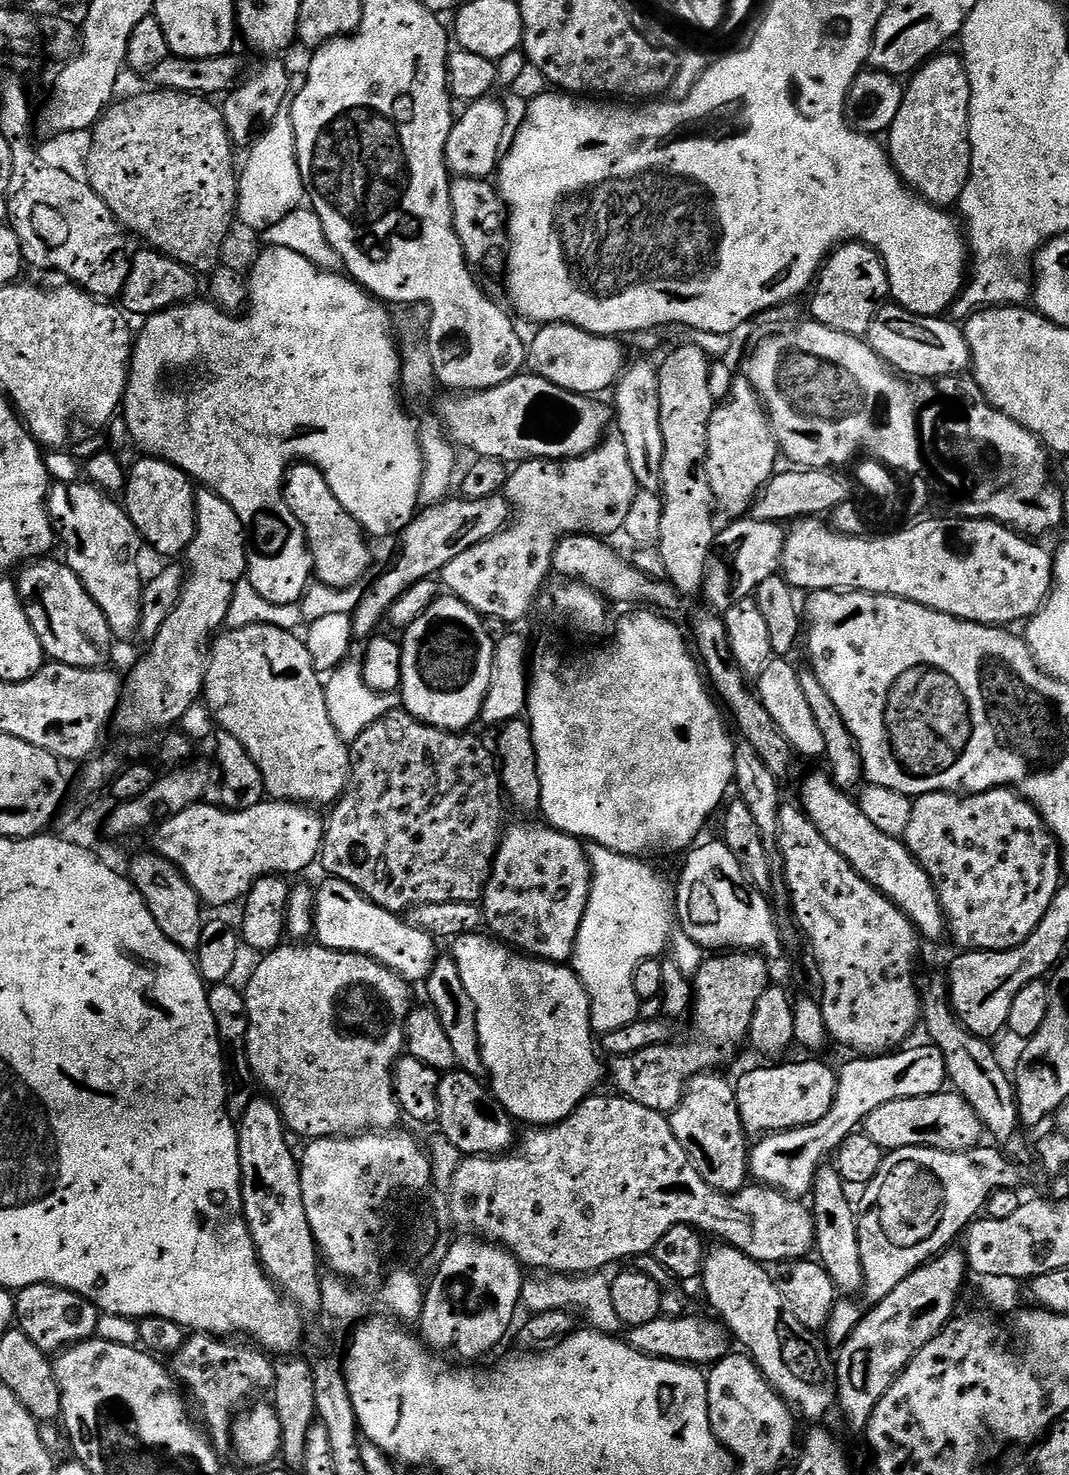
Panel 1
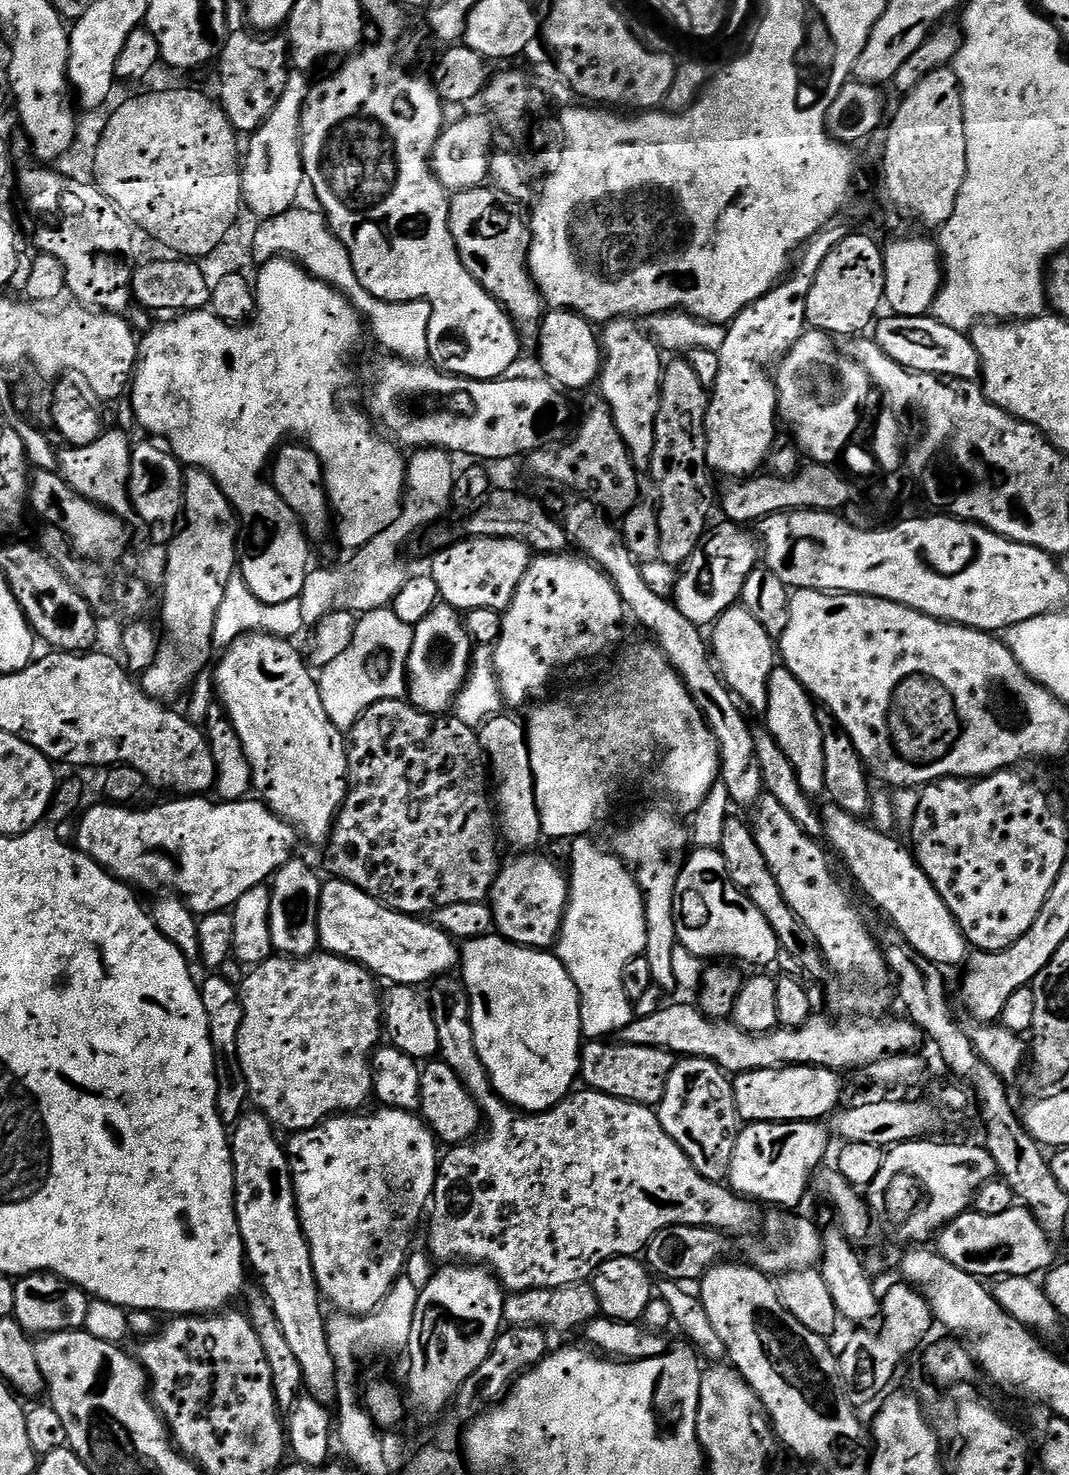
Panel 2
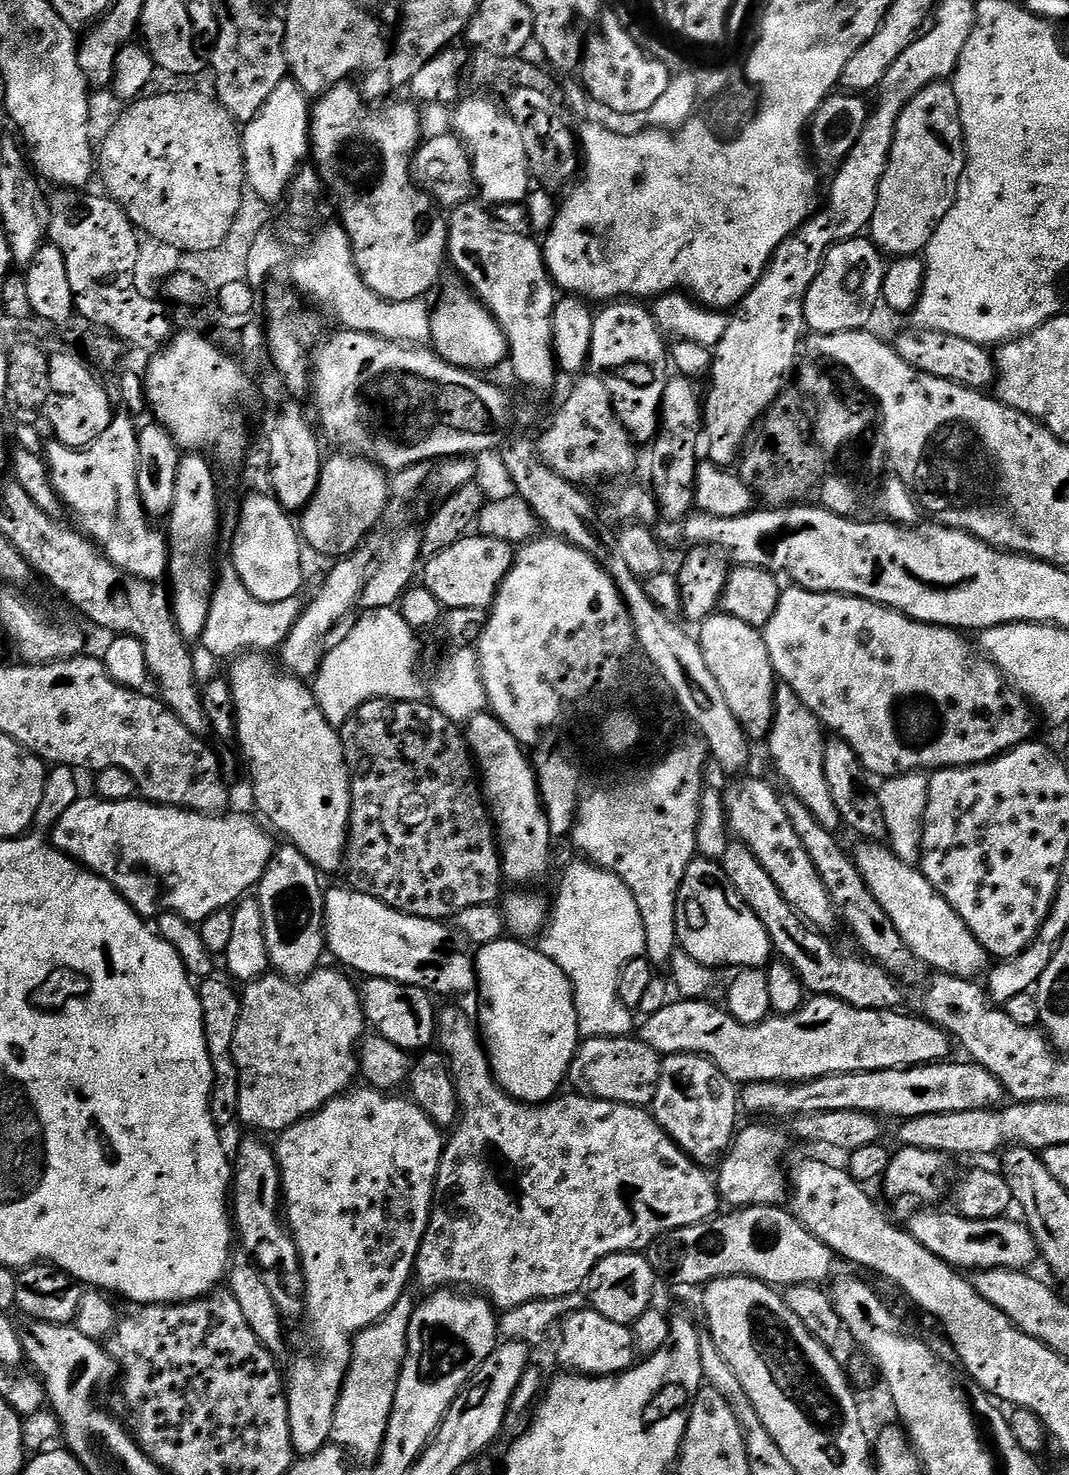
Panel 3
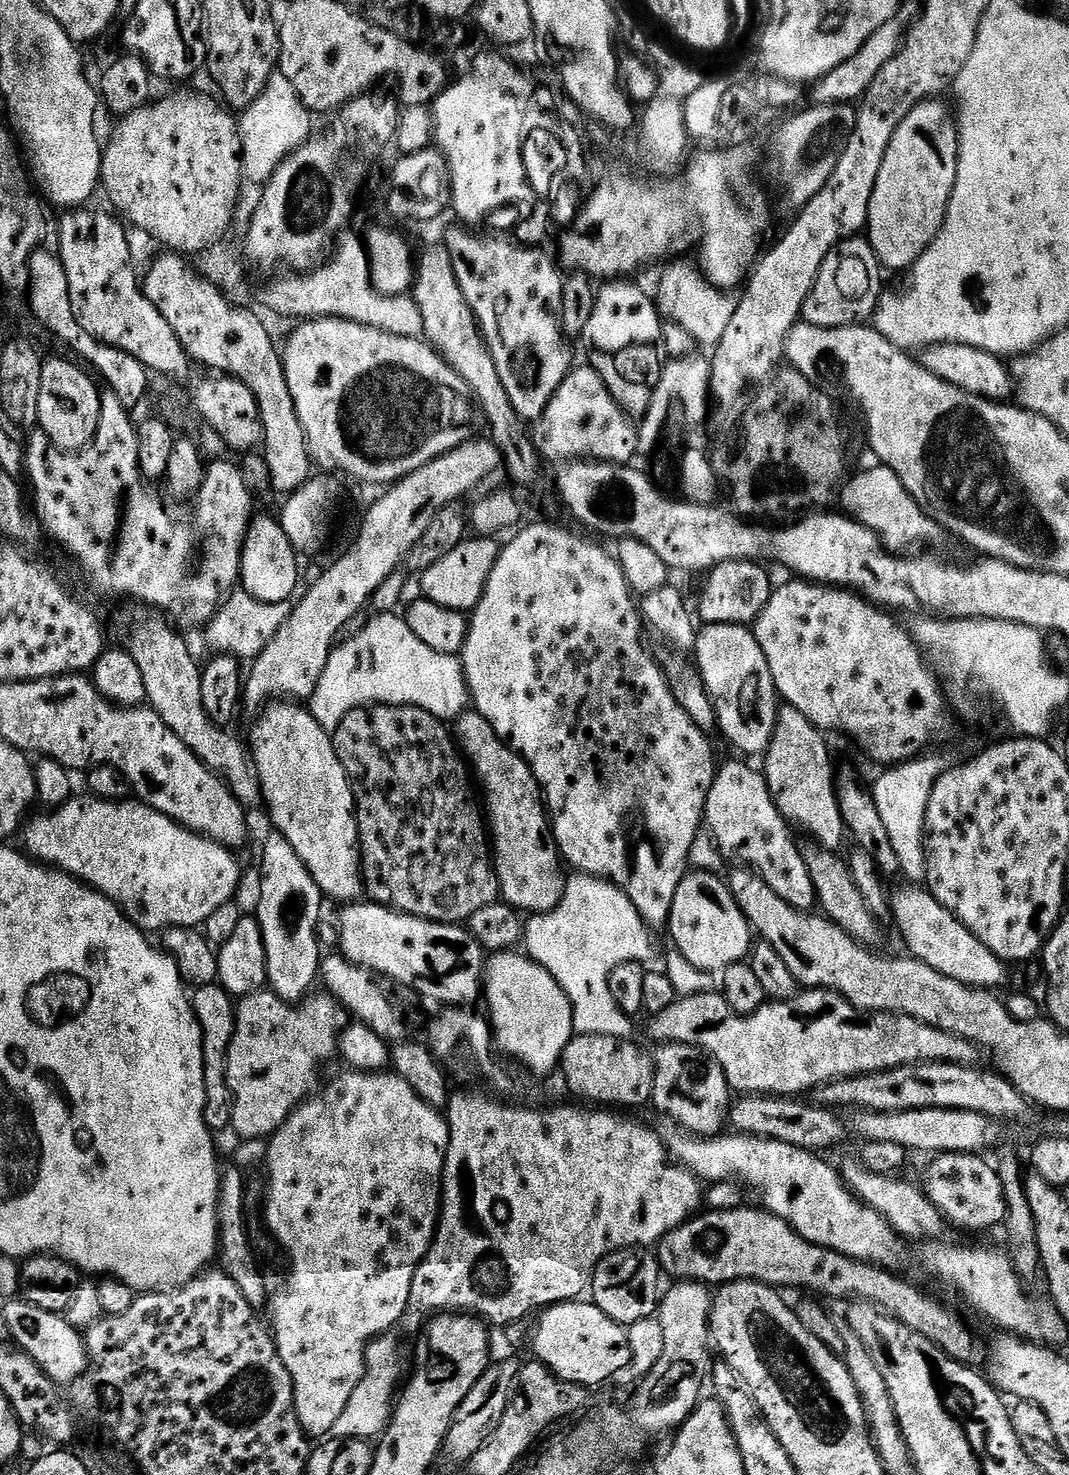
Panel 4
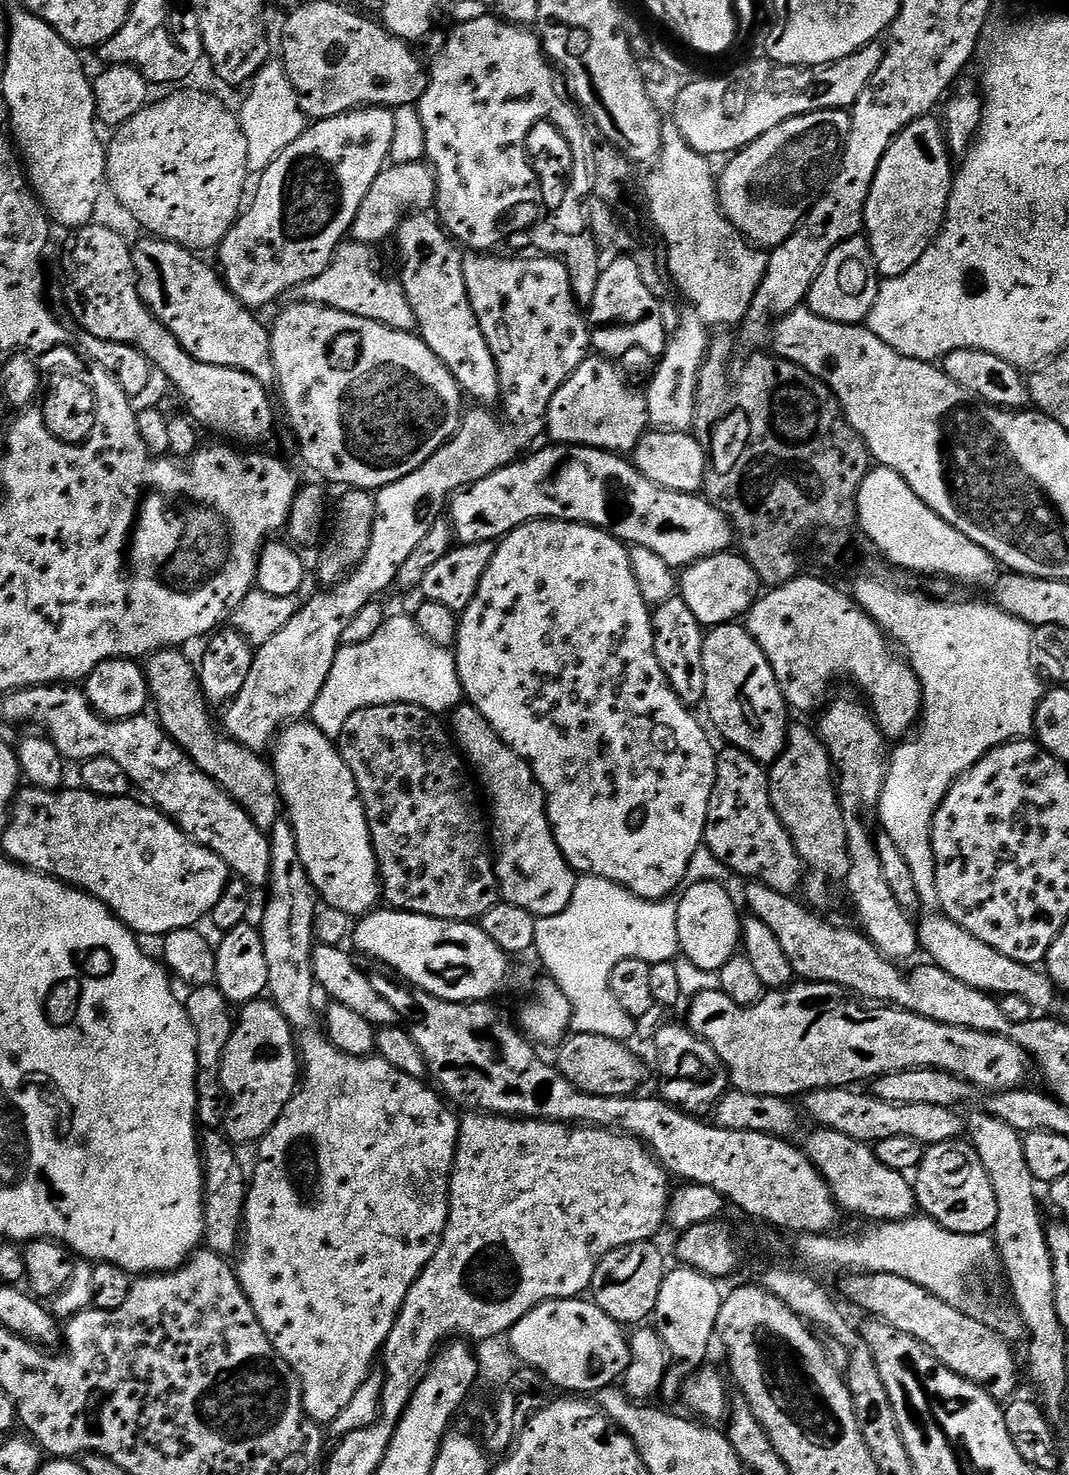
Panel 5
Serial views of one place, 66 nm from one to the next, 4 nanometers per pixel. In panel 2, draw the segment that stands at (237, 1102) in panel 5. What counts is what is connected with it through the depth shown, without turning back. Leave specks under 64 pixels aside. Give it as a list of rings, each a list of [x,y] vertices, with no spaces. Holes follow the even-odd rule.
[[[313,954],[303,958],[269,958],[264,963],[255,965],[249,972],[252,973],[245,978],[244,984],[239,985],[240,1001],[244,1013],[238,1034],[238,1054],[236,1056],[240,1059],[251,1103],[263,1112],[266,1119],[277,1129],[285,1128],[288,1134],[305,1132],[308,1128],[317,1128],[329,1116],[352,1114],[363,1109],[360,1107],[367,1102],[368,1096],[370,1100],[373,1095],[370,1057],[382,1040],[382,992],[376,989],[375,982],[377,981],[373,973],[369,972],[363,964],[356,964],[352,960],[344,960],[340,956],[331,954]]]

